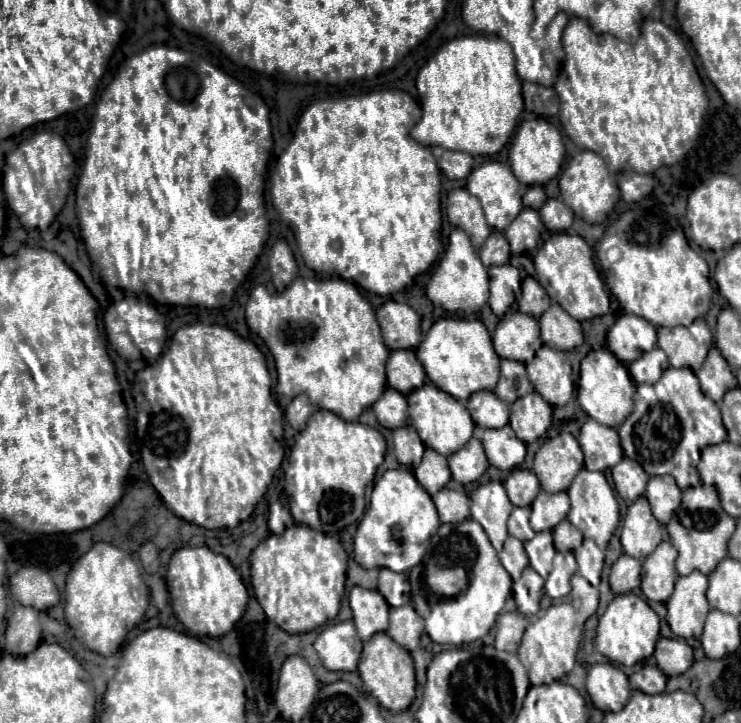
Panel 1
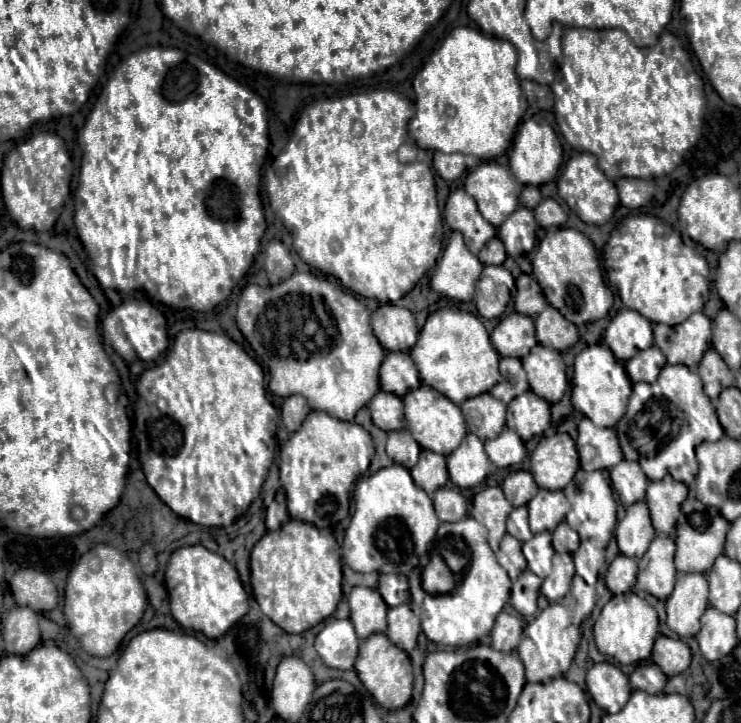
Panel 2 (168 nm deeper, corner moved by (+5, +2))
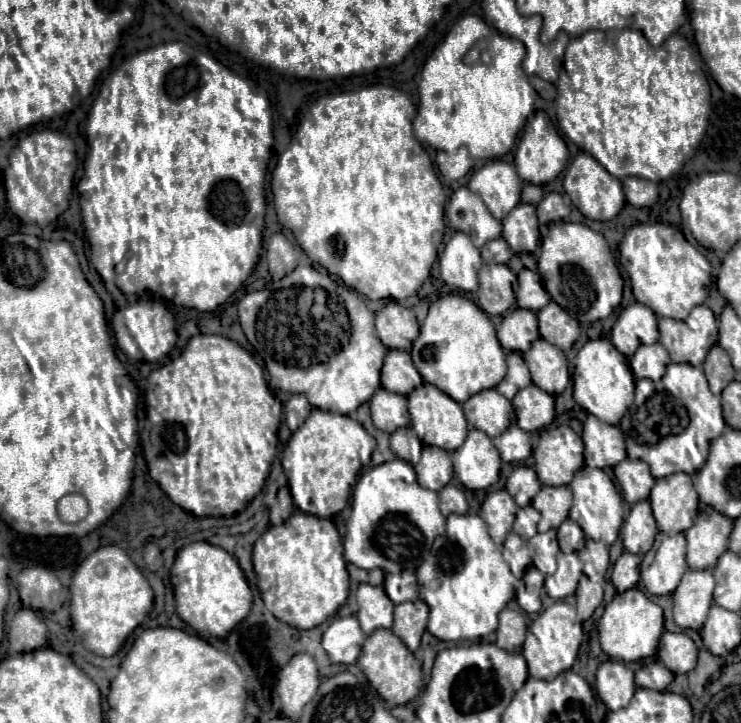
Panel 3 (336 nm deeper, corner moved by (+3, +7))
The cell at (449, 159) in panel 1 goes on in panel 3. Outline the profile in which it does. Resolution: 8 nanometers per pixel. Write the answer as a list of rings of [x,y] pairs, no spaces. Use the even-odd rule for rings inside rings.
[[[465,148],[457,152],[437,152],[437,168],[445,182],[453,182],[463,178],[473,166],[473,158]]]

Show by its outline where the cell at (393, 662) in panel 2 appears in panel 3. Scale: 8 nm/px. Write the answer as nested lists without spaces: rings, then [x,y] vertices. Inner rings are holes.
[[[381,628],[365,640],[357,666],[363,670],[363,674],[371,682],[371,686],[379,692],[379,696],[389,706],[407,704],[409,700],[413,700],[417,696],[417,692],[424,685],[421,662],[413,656],[413,652],[409,652],[409,648],[405,648],[405,644],[391,630]]]

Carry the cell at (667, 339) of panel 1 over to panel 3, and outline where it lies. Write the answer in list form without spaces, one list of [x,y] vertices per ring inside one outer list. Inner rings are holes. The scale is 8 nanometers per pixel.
[[[697,306],[685,322],[659,318],[659,342],[673,362],[701,366],[709,348],[717,344],[717,320],[707,306]]]

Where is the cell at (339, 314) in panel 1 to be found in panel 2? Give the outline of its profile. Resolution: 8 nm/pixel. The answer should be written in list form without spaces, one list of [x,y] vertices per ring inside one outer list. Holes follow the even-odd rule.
[[[295,273],[275,287],[245,287],[237,305],[237,327],[269,367],[269,391],[273,395],[289,397],[299,393],[307,397],[313,411],[325,411],[341,421],[353,421],[355,413],[379,391],[379,367],[385,349],[379,347],[379,341],[371,333],[371,315],[359,299],[325,277]]]

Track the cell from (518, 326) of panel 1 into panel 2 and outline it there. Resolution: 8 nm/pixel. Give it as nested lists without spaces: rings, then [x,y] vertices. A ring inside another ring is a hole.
[[[521,313],[503,317],[491,333],[491,343],[503,357],[525,357],[537,345],[533,319]]]

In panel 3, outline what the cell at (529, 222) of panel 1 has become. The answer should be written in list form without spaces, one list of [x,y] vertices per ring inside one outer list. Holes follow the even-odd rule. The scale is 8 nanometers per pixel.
[[[519,204],[509,212],[503,220],[503,238],[511,246],[515,254],[519,252],[535,252],[539,244],[539,224],[535,206]]]

